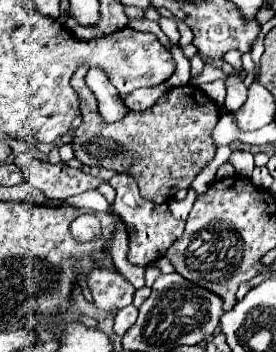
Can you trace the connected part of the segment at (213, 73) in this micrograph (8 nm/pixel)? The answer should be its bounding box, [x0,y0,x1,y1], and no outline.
[189,64,227,87]

